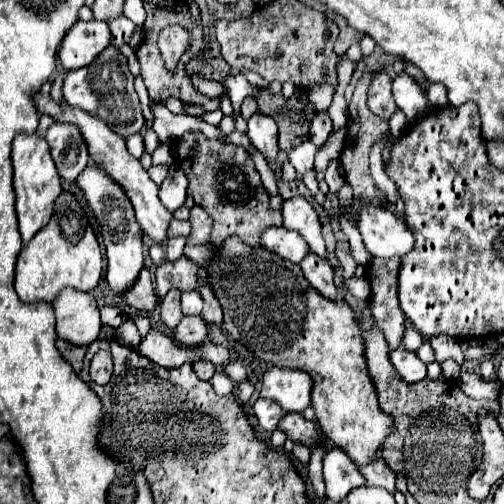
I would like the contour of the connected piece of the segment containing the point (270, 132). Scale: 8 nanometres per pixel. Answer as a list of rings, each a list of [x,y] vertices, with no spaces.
[[[253,114],[249,118],[249,140],[265,156],[267,162],[277,160],[277,154],[279,154],[277,124],[273,118],[263,114]]]

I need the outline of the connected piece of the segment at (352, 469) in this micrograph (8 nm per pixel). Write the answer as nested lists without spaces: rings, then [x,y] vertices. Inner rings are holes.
[[[331,448],[323,458],[323,478],[327,486],[327,498],[341,502],[353,488],[365,484],[359,468],[353,460],[339,448]]]

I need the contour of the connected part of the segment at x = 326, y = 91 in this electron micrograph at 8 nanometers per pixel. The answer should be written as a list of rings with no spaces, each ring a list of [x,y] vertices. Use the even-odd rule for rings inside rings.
[[[325,82],[325,84],[319,84],[319,86],[313,86],[313,90],[309,92],[309,100],[315,104],[317,112],[323,112],[325,108],[329,108],[331,100],[333,100],[333,88]]]

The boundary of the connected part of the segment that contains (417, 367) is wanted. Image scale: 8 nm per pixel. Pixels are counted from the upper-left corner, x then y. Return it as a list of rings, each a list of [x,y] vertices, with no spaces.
[[[397,348],[397,350],[391,350],[391,352],[389,352],[389,360],[391,360],[391,364],[395,366],[395,370],[399,372],[399,376],[401,376],[407,384],[419,382],[419,380],[423,380],[423,378],[427,376],[427,366],[417,358],[415,352]]]

